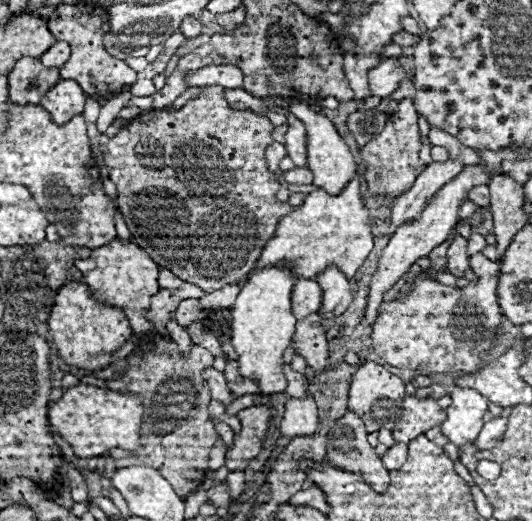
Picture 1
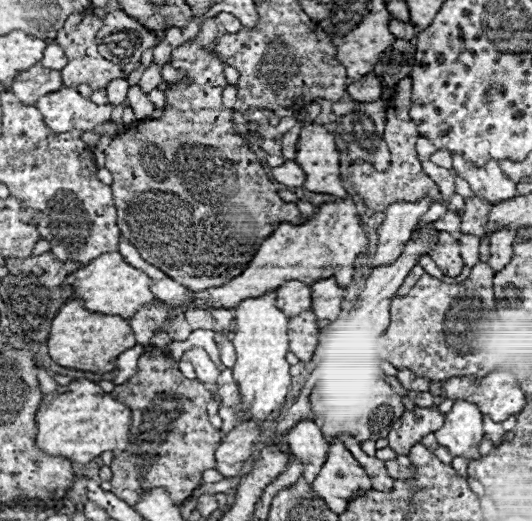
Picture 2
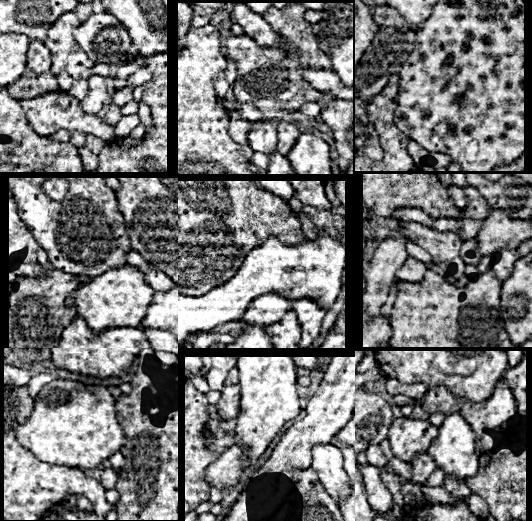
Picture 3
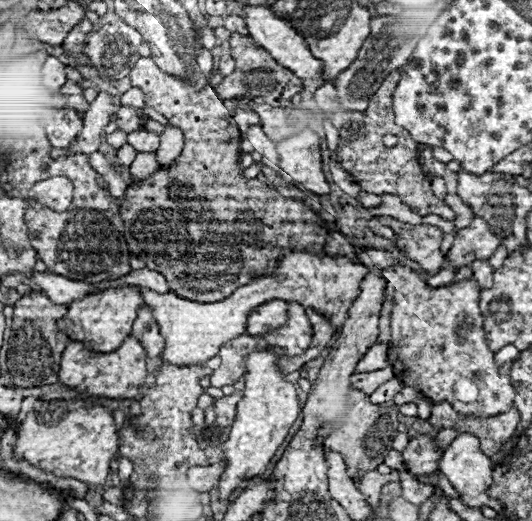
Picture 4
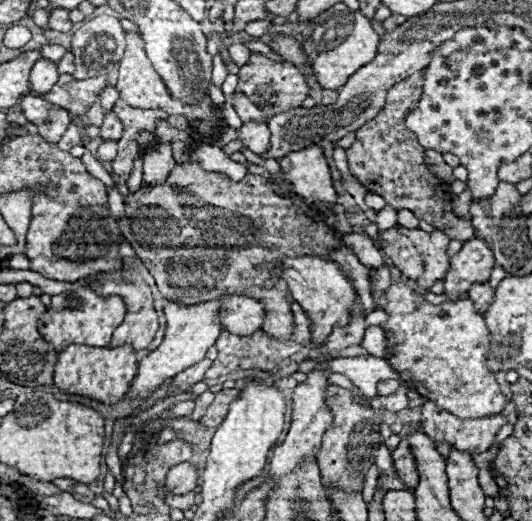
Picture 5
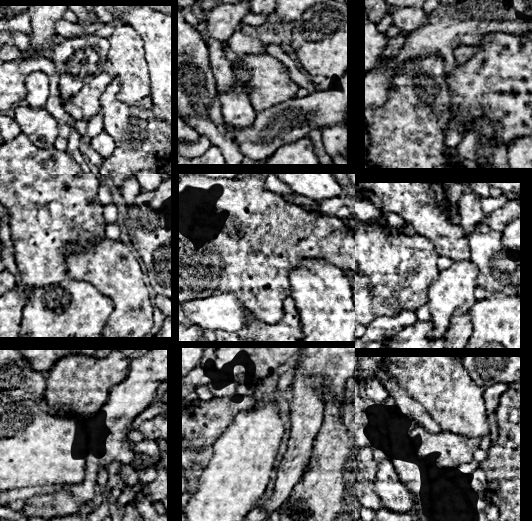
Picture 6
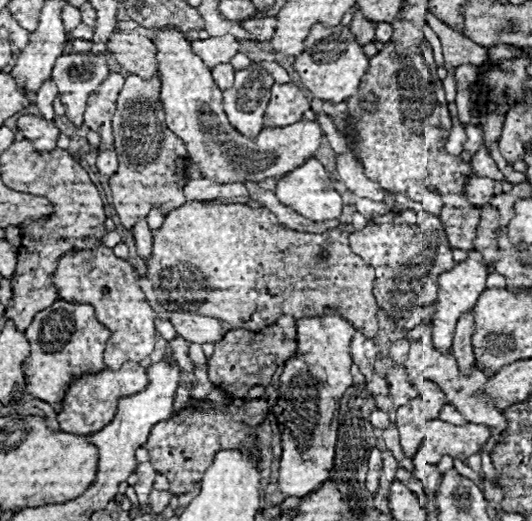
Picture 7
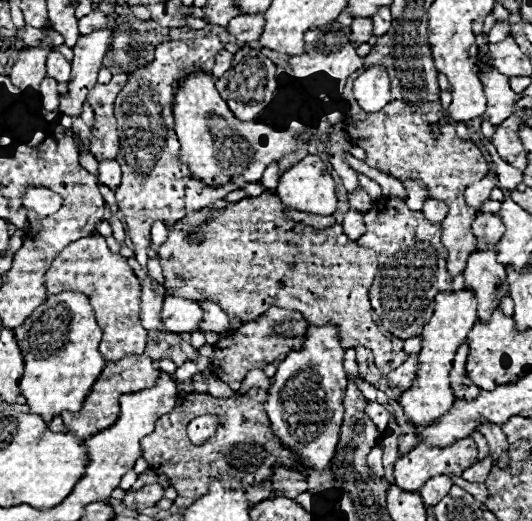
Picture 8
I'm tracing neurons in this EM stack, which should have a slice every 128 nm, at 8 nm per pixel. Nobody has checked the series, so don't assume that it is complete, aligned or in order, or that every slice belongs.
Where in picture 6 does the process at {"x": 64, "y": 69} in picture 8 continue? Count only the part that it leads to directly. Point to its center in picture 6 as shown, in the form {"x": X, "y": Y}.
{"x": 78, "y": 60}

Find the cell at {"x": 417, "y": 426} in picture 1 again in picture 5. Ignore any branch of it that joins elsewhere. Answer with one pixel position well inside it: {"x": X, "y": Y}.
{"x": 404, "y": 461}

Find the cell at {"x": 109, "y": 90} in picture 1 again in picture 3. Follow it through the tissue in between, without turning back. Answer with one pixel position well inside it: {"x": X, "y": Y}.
{"x": 68, "y": 57}

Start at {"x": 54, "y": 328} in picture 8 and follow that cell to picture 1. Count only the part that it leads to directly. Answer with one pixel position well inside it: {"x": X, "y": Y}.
{"x": 121, "y": 274}

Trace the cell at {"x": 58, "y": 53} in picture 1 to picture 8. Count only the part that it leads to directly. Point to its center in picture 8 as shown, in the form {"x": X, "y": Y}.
{"x": 49, "y": 88}

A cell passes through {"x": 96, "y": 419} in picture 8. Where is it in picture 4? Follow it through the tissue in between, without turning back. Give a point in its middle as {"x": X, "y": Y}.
{"x": 120, "y": 374}

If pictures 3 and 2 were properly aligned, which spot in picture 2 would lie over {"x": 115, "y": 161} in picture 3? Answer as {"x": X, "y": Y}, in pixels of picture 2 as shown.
{"x": 126, "y": 163}

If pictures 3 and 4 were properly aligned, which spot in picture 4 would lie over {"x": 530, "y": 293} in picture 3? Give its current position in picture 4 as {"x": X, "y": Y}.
{"x": 514, "y": 286}

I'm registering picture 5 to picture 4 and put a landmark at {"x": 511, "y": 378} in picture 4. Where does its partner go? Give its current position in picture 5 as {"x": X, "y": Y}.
{"x": 519, "y": 386}

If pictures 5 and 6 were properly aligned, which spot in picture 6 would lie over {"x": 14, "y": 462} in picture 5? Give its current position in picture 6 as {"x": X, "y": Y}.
{"x": 3, "y": 464}

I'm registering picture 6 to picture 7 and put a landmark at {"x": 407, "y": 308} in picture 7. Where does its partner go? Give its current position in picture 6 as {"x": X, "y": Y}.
{"x": 394, "y": 308}

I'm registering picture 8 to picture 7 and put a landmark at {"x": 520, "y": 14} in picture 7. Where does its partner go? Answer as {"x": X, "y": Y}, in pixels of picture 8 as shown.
{"x": 520, "y": 23}

